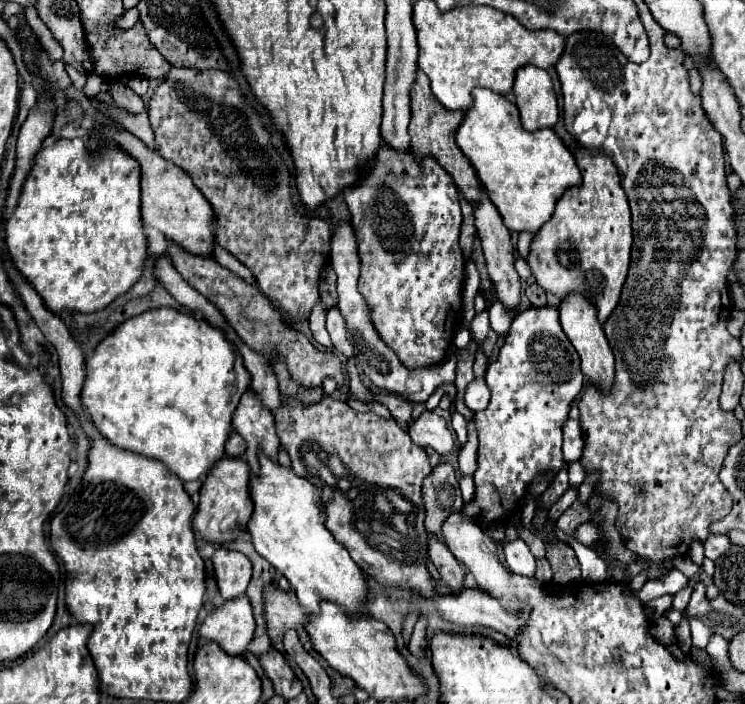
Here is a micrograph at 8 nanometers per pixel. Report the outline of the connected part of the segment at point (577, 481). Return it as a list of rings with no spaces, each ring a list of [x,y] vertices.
[[[575,461],[569,465],[569,485],[571,487],[579,487],[585,479],[585,469],[579,461]]]

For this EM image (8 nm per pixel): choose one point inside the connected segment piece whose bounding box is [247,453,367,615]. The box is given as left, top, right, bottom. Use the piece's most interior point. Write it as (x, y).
(287, 529)

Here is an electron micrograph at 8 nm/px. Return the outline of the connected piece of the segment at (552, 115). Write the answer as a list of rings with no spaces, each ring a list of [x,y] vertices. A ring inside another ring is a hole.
[[[525,65],[515,73],[513,81],[515,105],[519,107],[521,125],[527,131],[553,127],[559,119],[557,97],[551,77],[545,69]]]

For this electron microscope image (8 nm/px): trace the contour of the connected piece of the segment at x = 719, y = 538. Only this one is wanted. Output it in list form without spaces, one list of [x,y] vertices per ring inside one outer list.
[[[711,535],[703,541],[705,547],[705,557],[707,559],[717,559],[725,549],[729,549],[729,537],[727,535]]]

